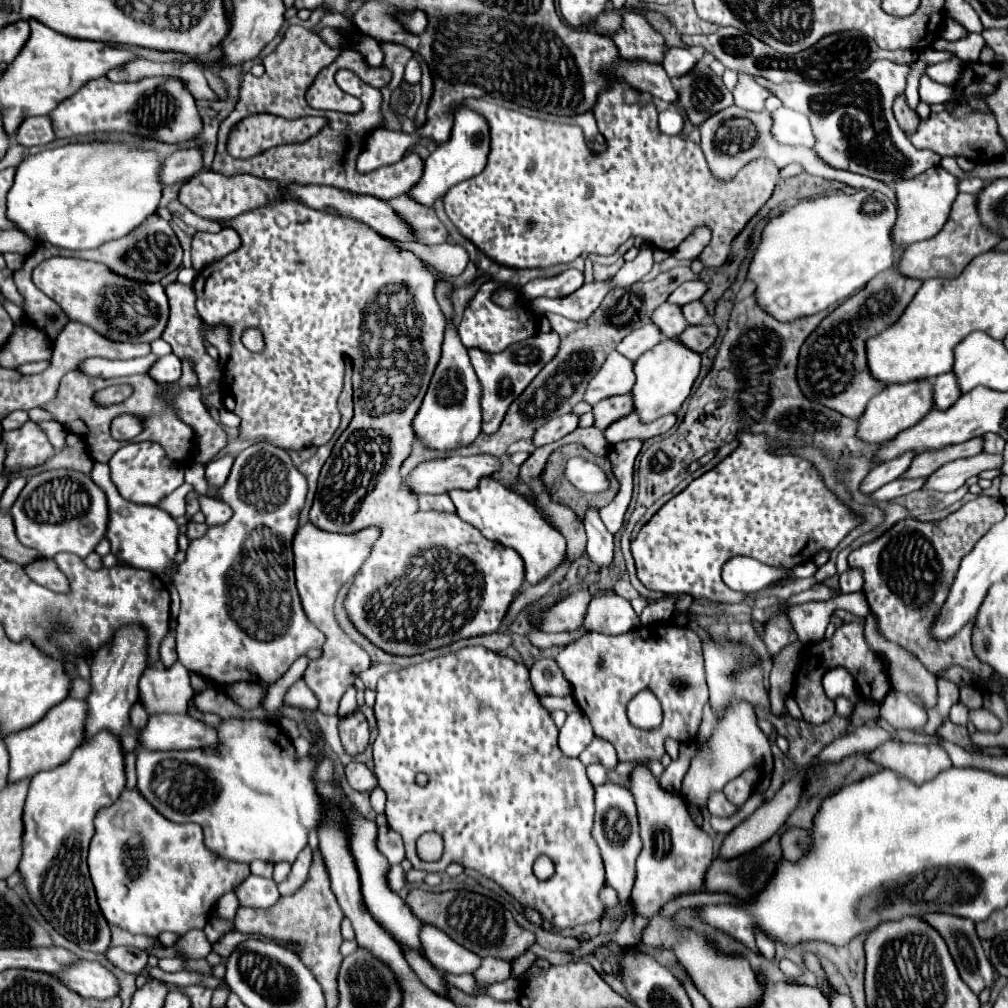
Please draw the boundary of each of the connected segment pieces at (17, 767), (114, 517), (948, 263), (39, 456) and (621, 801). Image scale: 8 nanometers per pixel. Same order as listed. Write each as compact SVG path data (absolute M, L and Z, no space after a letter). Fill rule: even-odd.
M64 699L62 703L54 705L46 717L42 717L36 725L18 731L18 733L10 733L6 737L6 747L10 753L10 775L8 781L20 781L24 777L32 777L38 771L48 771L58 767L60 763L68 761L68 757L72 755L72 751L76 747L82 745L84 735L82 729L86 725L86 717L88 717L88 703L84 699Z
M94 463L90 477L100 489L104 489L106 499L108 499L110 517L108 517L106 539L110 541L112 555L116 555L120 561L124 561L130 567L148 569L156 575L166 575L168 579L172 579L172 575L176 573L176 565L174 565L172 557L178 551L178 543L176 543L178 525L170 517L170 513L166 513L160 507L152 507L152 505L136 505L136 503L120 497L116 485L110 479L110 469L104 463Z
M958 193L952 205L948 225L944 225L944 229L932 239L908 245L900 261L900 273L922 279L922 281L932 277L952 279L952 277L958 277L976 255L994 249L998 243L1000 243L1000 237L996 237L996 233L988 233L988 229L980 225L980 215L976 213L976 195Z
M28 421L22 429L6 431L4 441L6 441L4 467L8 469L18 469L18 467L36 469L56 453L44 431L40 431L40 427L34 421Z
M604 783L596 787L596 815L594 815L594 827L592 827L592 837L596 839L604 867L606 867L606 883L616 889L620 907L626 907L630 897L630 889L636 879L636 857L640 855L642 841L638 835L638 819L636 819L636 807L634 799L628 787L614 785L614 783Z

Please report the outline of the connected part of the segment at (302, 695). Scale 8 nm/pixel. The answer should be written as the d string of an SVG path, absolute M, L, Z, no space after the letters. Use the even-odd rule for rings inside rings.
M302 677L286 691L284 703L286 703L286 705L292 705L292 707L310 709L310 711L316 711L316 709L318 709L318 699L314 697L312 689L304 683Z

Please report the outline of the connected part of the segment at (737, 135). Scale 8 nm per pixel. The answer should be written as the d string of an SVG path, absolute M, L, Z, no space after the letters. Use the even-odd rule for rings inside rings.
M736 105L728 107L728 109L722 109L720 113L714 113L712 117L708 117L708 121L704 121L704 125L700 125L700 133L702 133L702 151L706 155L706 161L712 169L712 173L722 179L722 181L728 181L732 179L746 163L750 163L752 159L758 159L758 157L766 157L770 161L774 161L778 165L778 169L786 167L788 163L802 163L802 167L806 171L810 171L812 175L820 175L820 177L826 177L826 179L834 179L834 181L840 181L840 183L846 183L850 187L856 187L856 189L868 189L868 191L882 191L886 193L886 197L892 199L892 203L896 203L896 193L892 187L876 181L876 179L870 179L870 177L864 177L864 175L856 175L856 173L850 173L850 171L842 171L842 169L832 169L828 163L820 161L816 157L816 153L808 147L790 147L790 145L780 145L772 133L772 115L768 111L760 111L760 113L752 113L752 111L746 111L746 109L740 109Z

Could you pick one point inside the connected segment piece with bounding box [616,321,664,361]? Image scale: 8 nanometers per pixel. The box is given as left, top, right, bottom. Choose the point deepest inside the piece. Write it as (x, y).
(639, 341)

